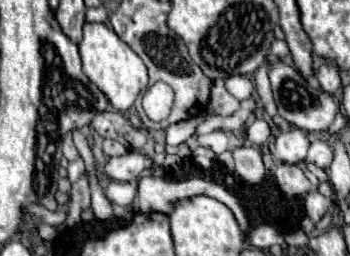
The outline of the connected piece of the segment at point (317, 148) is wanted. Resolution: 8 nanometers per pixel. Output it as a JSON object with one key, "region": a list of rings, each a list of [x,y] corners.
{"region":[[[320,139],[314,141],[314,143],[310,143],[306,161],[308,161],[308,163],[314,163],[316,167],[328,169],[328,165],[330,165],[330,161],[332,161],[332,147],[330,147],[326,141],[320,141]]]}

